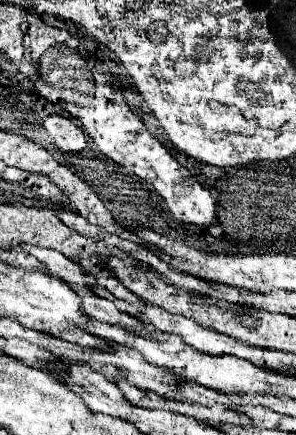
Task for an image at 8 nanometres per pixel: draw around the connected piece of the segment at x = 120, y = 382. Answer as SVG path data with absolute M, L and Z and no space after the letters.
M117 379L117 381L115 381L115 385L125 393L125 397L127 397L131 403L135 403L135 401L137 401L137 397L141 395L141 391L139 391L137 387L129 385L125 379Z

